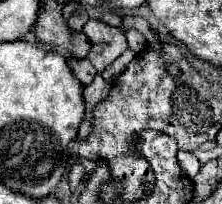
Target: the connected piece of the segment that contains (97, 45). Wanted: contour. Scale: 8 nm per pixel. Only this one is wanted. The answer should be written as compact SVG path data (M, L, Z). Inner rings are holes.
M88 20L88 24L84 26L82 32L88 36L88 40L92 44L90 54L86 58L94 64L94 68L98 72L102 72L124 50L128 50L128 42L126 42L124 32L114 26L108 26L100 20Z

